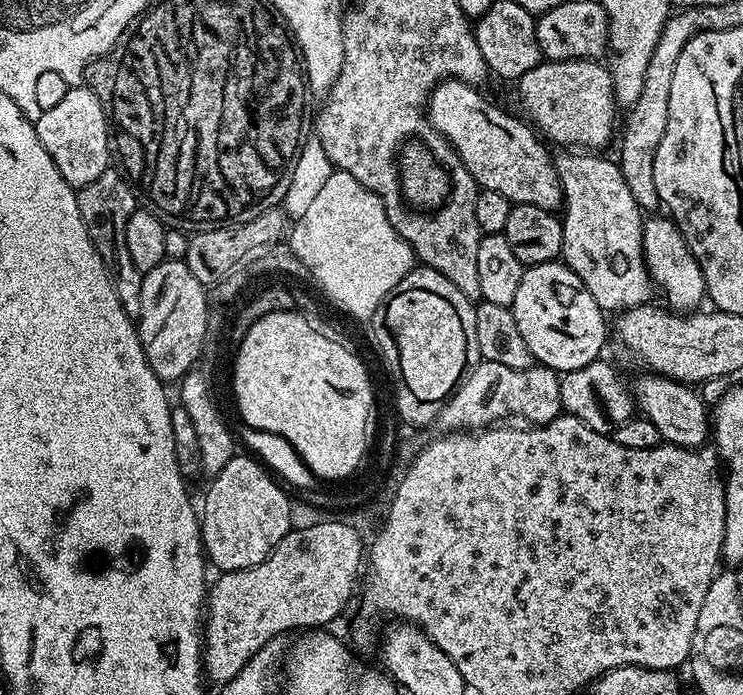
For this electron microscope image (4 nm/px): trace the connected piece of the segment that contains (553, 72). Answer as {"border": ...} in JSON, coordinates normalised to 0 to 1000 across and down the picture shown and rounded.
{"border":[[[732,86],[719,101],[708,101],[697,117],[700,138],[705,142],[709,171],[719,180],[720,188],[729,193],[734,203],[744,201],[759,207],[764,216],[813,216],[824,201],[824,188],[830,188],[829,160],[832,151],[826,135],[826,118],[817,91],[799,86]]]}

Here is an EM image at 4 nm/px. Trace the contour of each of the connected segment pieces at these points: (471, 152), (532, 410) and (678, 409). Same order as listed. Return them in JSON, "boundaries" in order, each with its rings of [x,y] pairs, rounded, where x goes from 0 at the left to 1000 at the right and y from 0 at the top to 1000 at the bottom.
{"boundaries":[[[[594,115],[576,140],[575,177],[580,183],[583,178],[608,206],[608,213],[614,217],[612,229],[622,232],[627,245],[633,245],[647,272],[665,273],[689,289],[690,295],[712,294],[747,306],[758,295],[759,269],[754,266],[748,249],[744,220],[740,222],[732,214],[734,203],[704,171],[700,174],[697,168],[677,161],[670,151],[661,150],[646,131],[645,125],[627,121],[623,115]]],[[[647,517],[619,548],[612,564],[598,577],[590,610],[598,619],[645,619],[672,612],[682,599],[696,599],[696,606],[716,613],[739,610],[755,597],[754,541],[744,529],[717,527],[705,532],[689,532],[672,521]]],[[[871,538],[849,548],[848,563],[855,586],[865,603],[886,613],[886,624],[895,639],[914,645],[946,645],[956,633],[956,587],[935,564],[935,557],[915,551],[902,542]]]]}

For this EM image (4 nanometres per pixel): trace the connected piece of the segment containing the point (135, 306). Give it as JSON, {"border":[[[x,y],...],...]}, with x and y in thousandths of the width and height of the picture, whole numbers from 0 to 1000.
{"border":[[[143,246],[127,256],[127,262],[106,272],[102,289],[110,308],[110,319],[116,325],[116,337],[121,337],[137,377],[151,396],[151,407],[156,410],[159,435],[164,435],[164,446],[170,446],[172,455],[183,458],[190,442],[192,400],[175,373],[175,360],[170,360],[170,319],[175,319],[175,308],[186,298],[186,283],[171,258],[160,246],[155,246]]]}

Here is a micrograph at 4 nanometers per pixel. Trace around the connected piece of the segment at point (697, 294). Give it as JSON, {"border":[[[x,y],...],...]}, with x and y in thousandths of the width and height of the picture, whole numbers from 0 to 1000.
{"border":[[[890,308],[867,319],[867,380],[872,384],[872,393],[880,404],[882,413],[899,430],[900,445],[911,450],[925,450],[937,446],[949,436],[948,396],[929,360],[921,347],[921,338],[910,318],[898,309]]]}

